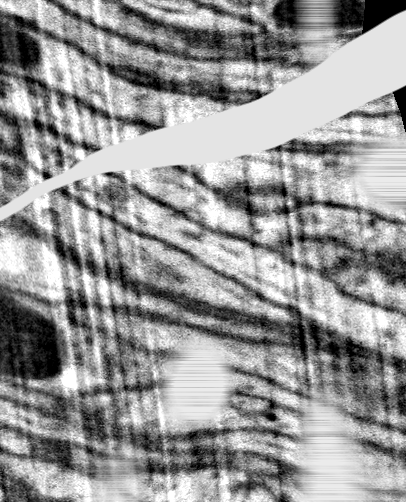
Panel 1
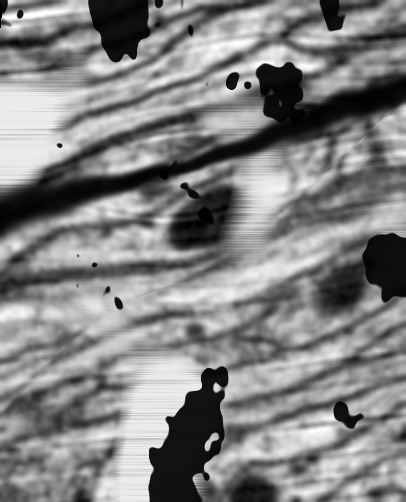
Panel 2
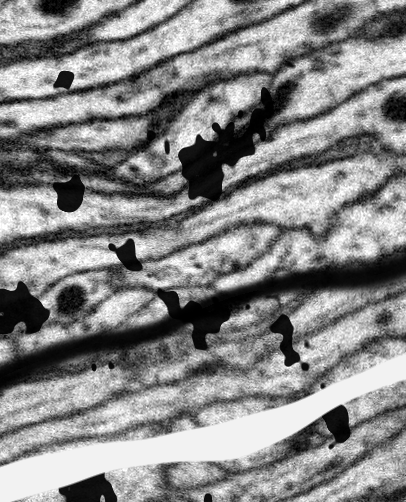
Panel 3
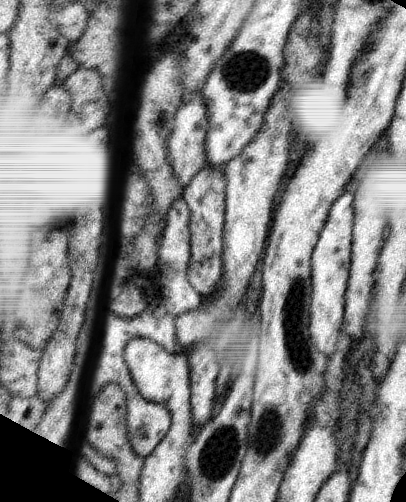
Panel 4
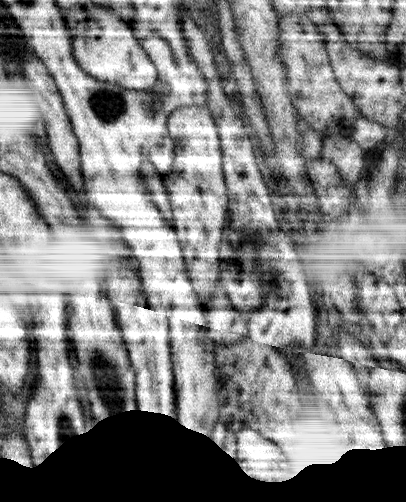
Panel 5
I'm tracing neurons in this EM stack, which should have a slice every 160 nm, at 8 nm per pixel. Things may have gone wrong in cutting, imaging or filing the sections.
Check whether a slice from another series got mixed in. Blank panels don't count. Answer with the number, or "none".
none

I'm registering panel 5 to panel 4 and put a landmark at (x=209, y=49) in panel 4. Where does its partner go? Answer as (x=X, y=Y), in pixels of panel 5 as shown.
(x=187, y=366)

